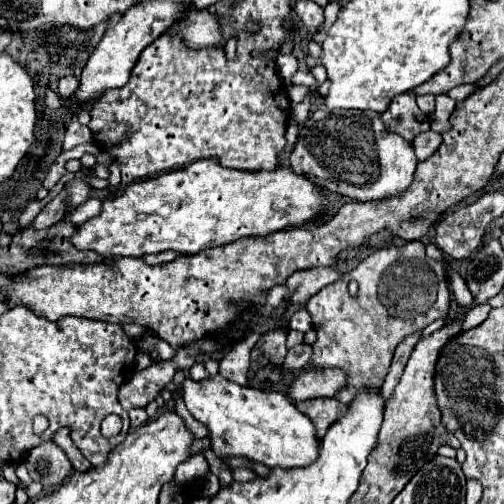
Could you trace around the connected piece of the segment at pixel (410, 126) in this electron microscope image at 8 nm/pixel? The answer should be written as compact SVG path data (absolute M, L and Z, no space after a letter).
M403 93L395 97L381 119L389 131L399 133L409 143L415 139L415 135L429 131L429 117L423 115L417 107L413 93Z

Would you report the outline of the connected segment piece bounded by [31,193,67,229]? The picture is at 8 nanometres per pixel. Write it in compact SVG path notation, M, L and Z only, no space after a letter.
M59 193L51 203L47 203L31 227L33 229L47 229L47 227L59 223L63 219L63 197L67 197L67 193Z

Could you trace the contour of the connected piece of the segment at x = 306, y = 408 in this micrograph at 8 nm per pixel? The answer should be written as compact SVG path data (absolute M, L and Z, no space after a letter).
M307 399L307 401L299 401L295 403L295 407L305 413L307 417L311 417L311 421L315 421L315 437L323 439L325 431L329 429L331 423L335 423L343 413L347 413L347 405L341 405L337 399Z

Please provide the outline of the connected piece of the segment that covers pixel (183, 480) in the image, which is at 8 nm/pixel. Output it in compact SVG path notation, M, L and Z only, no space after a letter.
M203 453L199 455L193 455L191 459L183 461L183 465L179 465L179 469L175 471L175 477L173 477L173 483L175 485L187 485L195 479L201 479L209 473L209 465L203 457Z

